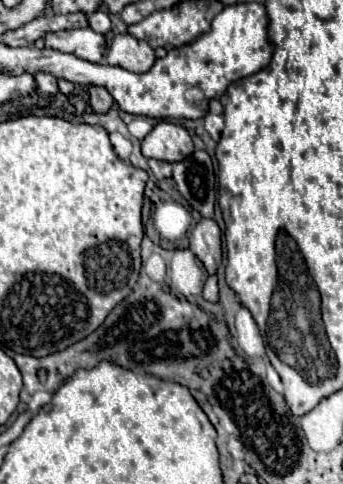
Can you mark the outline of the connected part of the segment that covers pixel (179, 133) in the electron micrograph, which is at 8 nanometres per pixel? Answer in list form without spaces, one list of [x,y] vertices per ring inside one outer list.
[[[161,120],[153,126],[149,136],[141,142],[141,152],[147,158],[157,158],[165,162],[177,162],[183,160],[193,152],[193,142],[189,132],[175,122]]]

